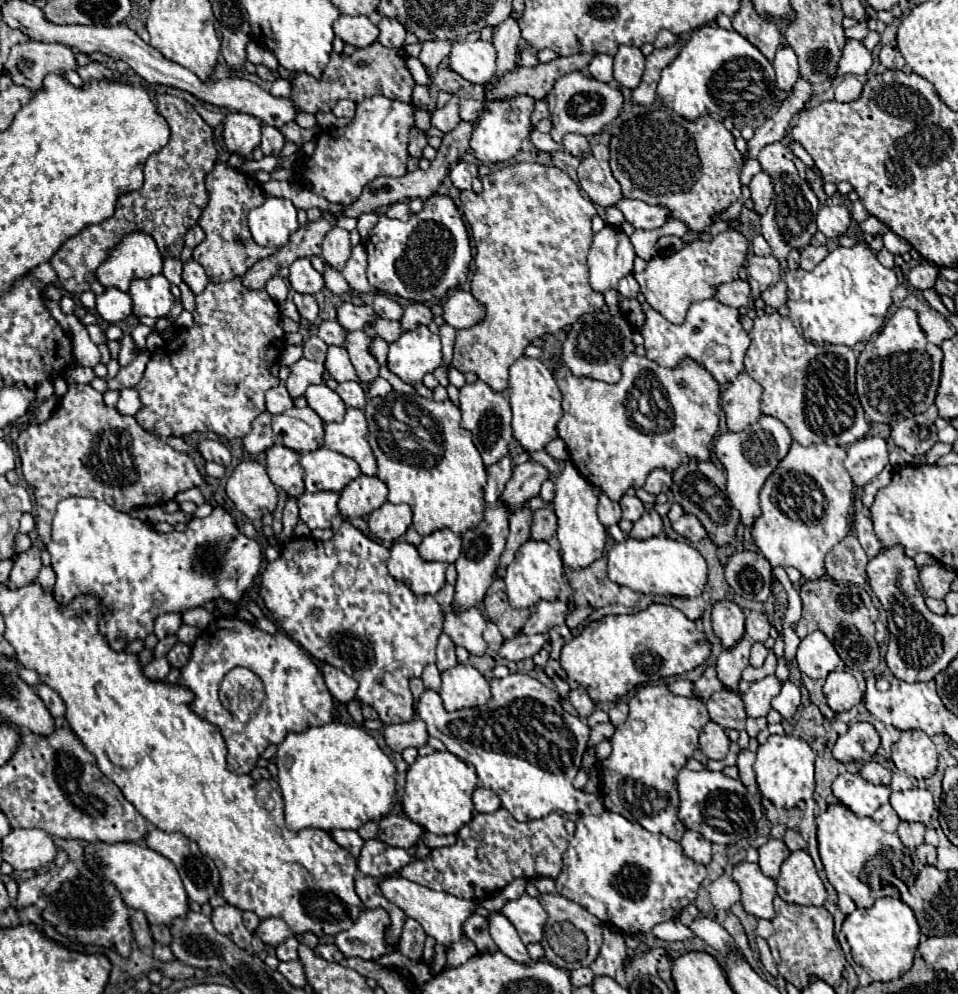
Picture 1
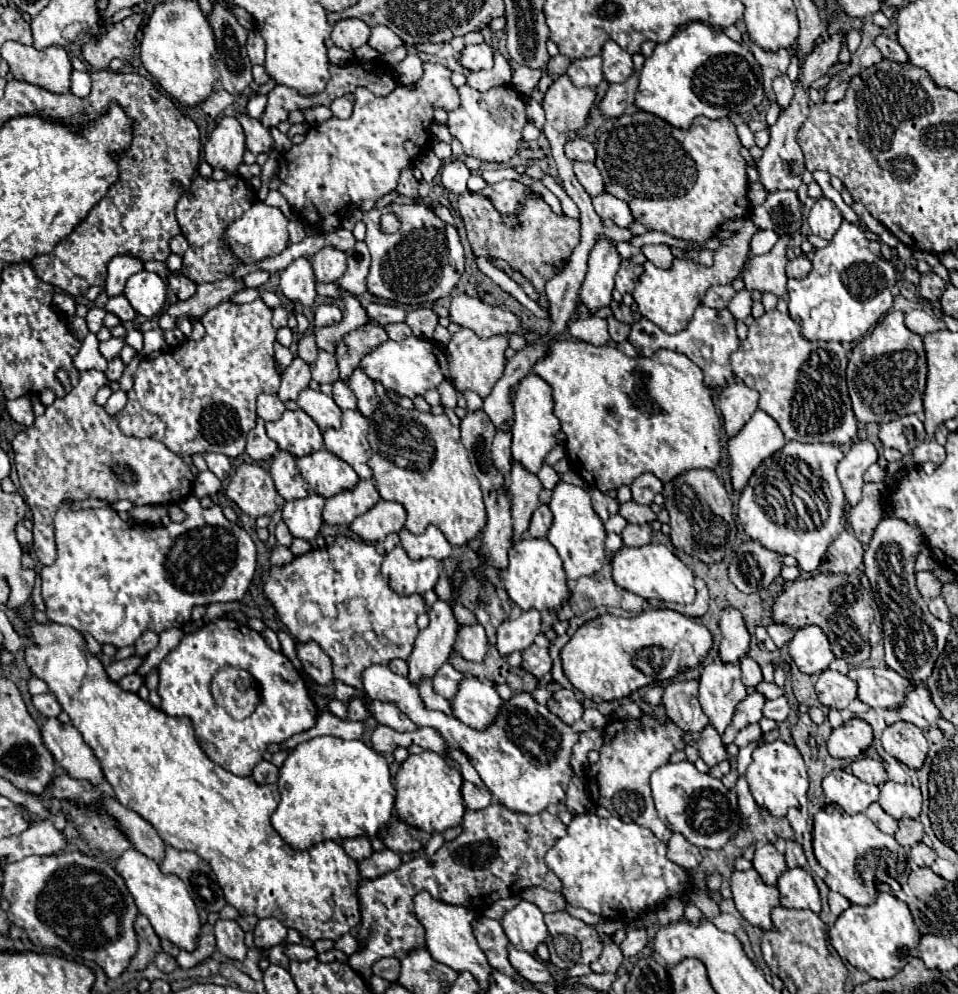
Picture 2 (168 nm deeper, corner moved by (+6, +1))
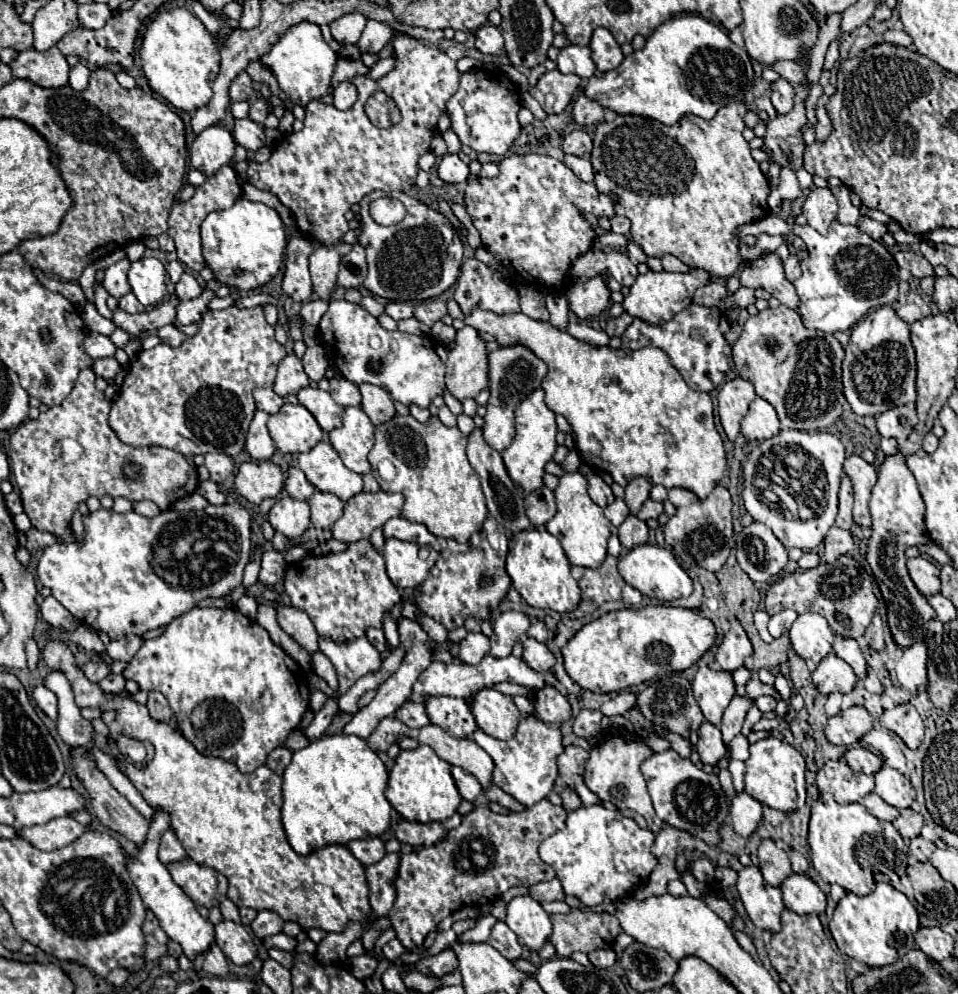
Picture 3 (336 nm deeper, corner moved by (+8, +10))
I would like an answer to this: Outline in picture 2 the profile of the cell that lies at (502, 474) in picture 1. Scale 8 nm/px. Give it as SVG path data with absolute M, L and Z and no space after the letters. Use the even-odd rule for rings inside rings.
M497 429L493 445L491 445L491 455L493 455L495 467L503 471L503 475L509 475L511 471L511 431Z

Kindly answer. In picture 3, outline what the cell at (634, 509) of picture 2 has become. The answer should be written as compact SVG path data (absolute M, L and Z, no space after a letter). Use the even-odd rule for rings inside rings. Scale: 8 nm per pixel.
M649 498L649 500L641 506L641 510L639 510L637 516L639 516L641 520L649 520L649 518L659 518L661 512L663 512L663 504Z

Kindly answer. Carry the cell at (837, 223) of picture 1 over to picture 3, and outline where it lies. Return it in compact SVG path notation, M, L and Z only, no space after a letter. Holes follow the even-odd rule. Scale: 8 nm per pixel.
M813 188L803 204L803 214L811 228L825 234L837 218L837 198L829 188Z

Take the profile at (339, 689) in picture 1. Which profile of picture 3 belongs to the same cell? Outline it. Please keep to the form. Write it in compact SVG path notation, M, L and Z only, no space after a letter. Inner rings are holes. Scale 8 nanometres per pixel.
M281 604L277 608L277 620L279 620L279 626L283 628L283 632L289 634L311 656L319 652L319 634L305 612Z

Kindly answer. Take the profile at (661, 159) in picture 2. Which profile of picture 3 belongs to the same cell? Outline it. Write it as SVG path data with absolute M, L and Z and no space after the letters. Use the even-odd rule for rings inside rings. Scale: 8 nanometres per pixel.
M735 102L735 104L729 104L729 106L723 106L715 118L711 120L705 120L705 118L699 118L699 116L683 116L677 124L673 126L665 126L657 120L651 120L651 118L643 118L643 116L633 116L633 114L619 114L613 122L601 122L597 124L597 130L595 130L595 136L593 136L593 152L591 152L591 162L593 162L593 172L595 172L595 186L599 188L599 192L611 192L611 194L617 194L619 196L619 204L617 204L617 214L621 216L627 216L631 220L631 240L643 248L643 252L647 256L657 256L661 258L661 254L673 254L677 256L683 264L687 266L697 266L697 268L703 268L707 270L711 276L715 278L725 278L725 276L733 276L735 270L739 268L741 264L741 256L739 256L739 238L733 236L733 230L743 226L743 224L751 224L751 222L757 222L761 220L763 216L769 214L769 206L767 206L767 196L769 196L769 184L763 176L763 172L759 170L759 164L753 160L751 156L751 150L749 150L749 144L745 142L743 138L743 116L747 108L741 104L741 102Z

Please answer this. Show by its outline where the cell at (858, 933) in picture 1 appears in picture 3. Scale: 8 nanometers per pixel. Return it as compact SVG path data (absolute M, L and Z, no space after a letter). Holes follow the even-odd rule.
M877 882L877 888L869 896L849 892L841 898L828 927L835 942L845 942L843 950L849 958L879 968L897 962L911 948L917 948L913 936L919 930L919 916L903 892L895 890L891 884Z

